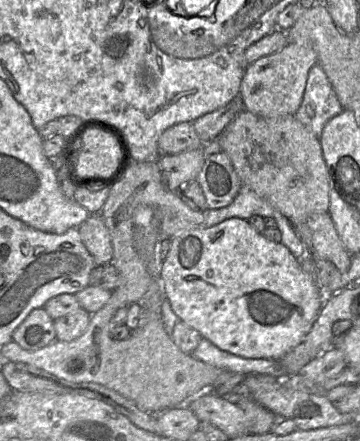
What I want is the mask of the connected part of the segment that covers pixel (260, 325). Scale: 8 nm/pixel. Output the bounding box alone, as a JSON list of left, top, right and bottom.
[160,218,325,360]

